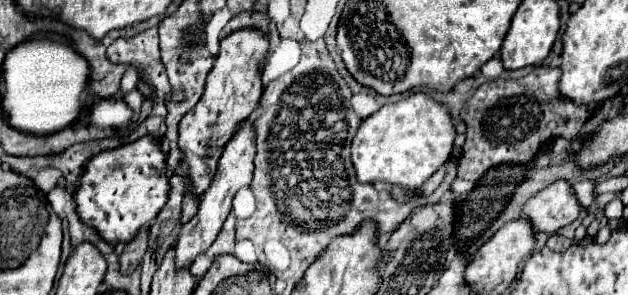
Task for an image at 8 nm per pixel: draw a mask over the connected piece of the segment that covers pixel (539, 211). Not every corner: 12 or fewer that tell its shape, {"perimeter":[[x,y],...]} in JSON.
{"perimeter":[[556,180],[524,206],[536,232],[574,222],[582,204]]}

